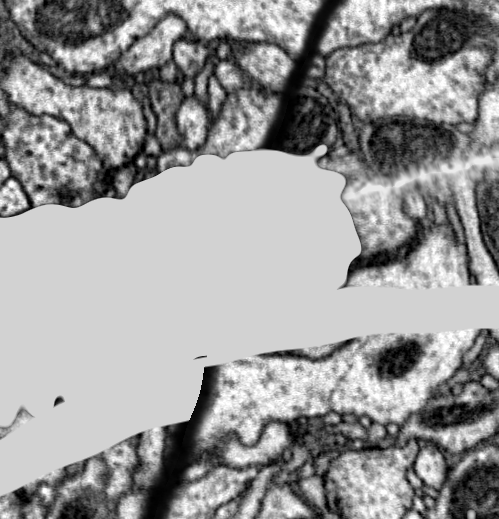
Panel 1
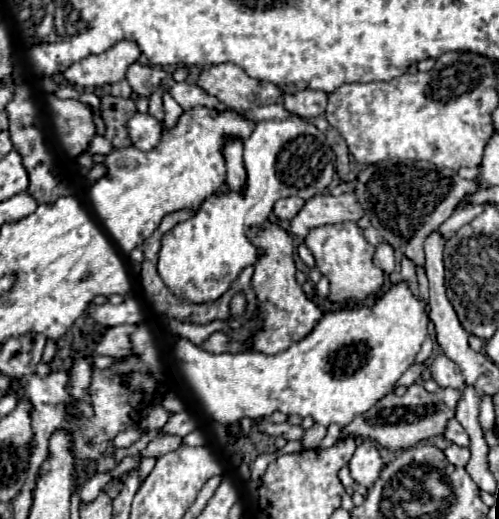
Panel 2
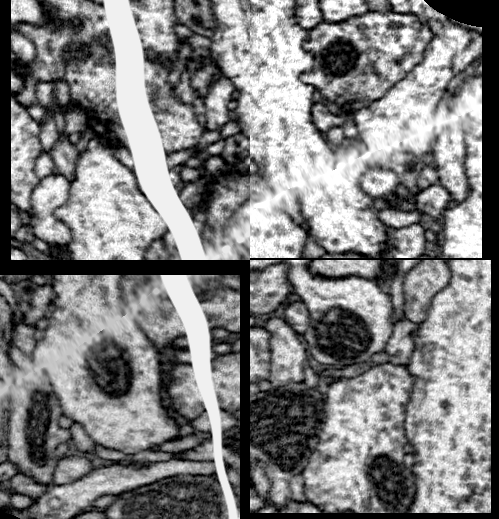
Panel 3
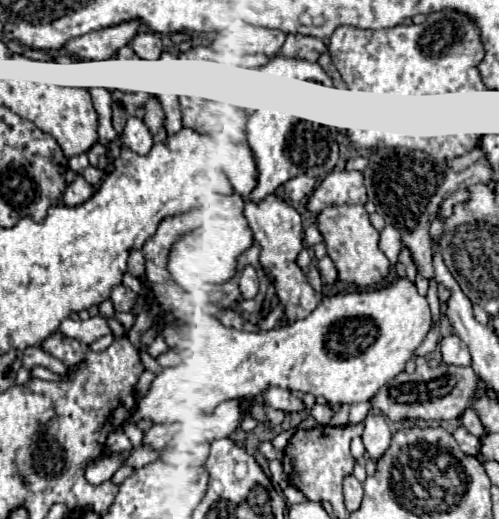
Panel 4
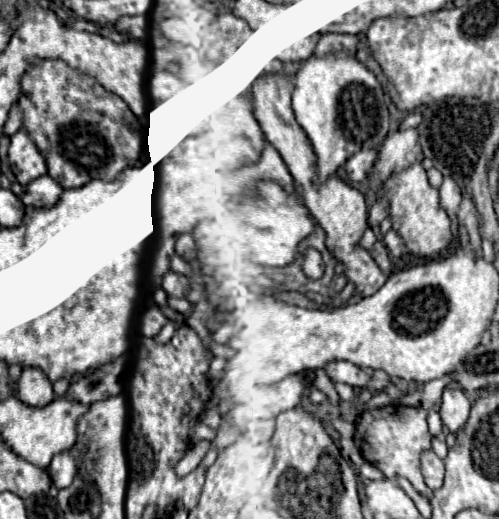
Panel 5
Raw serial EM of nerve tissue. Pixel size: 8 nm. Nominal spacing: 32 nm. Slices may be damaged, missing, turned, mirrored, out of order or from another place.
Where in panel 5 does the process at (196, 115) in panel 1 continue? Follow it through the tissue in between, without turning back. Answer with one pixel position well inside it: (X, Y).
(166, 89)

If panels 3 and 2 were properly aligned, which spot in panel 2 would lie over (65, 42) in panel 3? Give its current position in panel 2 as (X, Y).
(78, 449)

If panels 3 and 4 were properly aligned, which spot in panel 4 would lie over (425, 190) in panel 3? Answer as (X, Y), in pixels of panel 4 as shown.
(140, 55)

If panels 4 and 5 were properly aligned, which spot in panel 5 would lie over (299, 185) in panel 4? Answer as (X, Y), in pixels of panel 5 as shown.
(357, 164)

